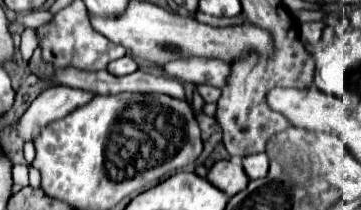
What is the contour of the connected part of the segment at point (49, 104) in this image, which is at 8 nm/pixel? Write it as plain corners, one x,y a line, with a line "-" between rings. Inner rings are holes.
65,85
45,89
23,113
17,125
17,135
21,141
35,141
45,125
65,117
67,113
75,111
77,107
85,105
89,99
89,91
71,89

